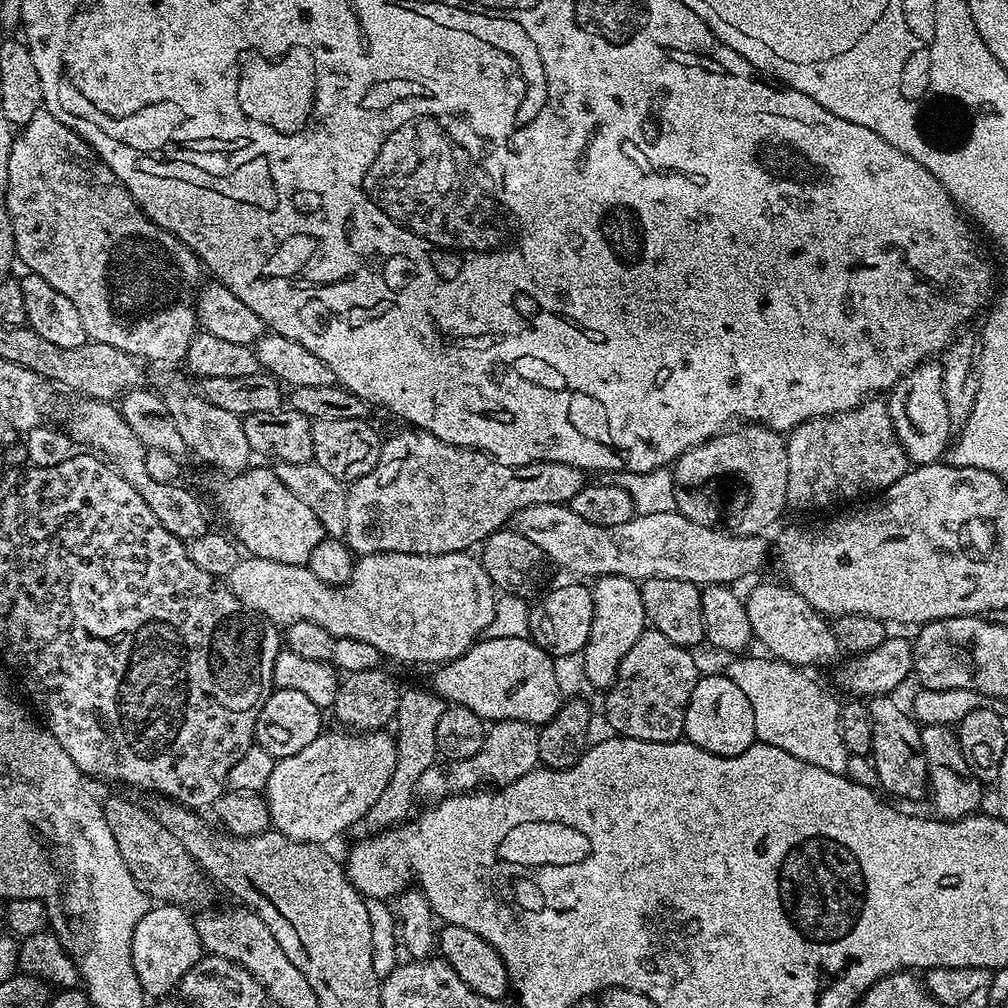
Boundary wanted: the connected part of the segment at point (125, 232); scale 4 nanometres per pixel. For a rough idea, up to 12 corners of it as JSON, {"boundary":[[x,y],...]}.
{"boundary":[[46,110],[15,133],[15,259],[89,341],[176,362],[200,259]]}

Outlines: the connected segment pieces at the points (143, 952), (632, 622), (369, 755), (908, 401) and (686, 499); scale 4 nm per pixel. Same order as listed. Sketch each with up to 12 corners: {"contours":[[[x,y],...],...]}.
{"contours":[[[157,903],[134,928],[145,997],[175,993],[202,955],[195,919]],[[591,581],[594,618],[584,676],[611,688],[646,631],[637,581]],[[388,730],[321,731],[266,789],[283,836],[327,845],[395,770]],[[942,363],[907,369],[887,393],[894,434],[916,466],[937,463],[954,428]],[[741,423],[674,461],[676,511],[712,528],[712,476],[778,486],[789,503],[788,445]]]}

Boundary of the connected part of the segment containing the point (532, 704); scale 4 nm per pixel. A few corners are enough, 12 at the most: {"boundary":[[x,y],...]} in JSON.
{"boundary":[[480,638],[431,691],[485,722],[558,714],[553,657]]}

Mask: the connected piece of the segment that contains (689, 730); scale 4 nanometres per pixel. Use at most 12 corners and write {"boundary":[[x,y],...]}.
{"boundary":[[701,675],[683,739],[715,756],[757,743],[750,698]]}

